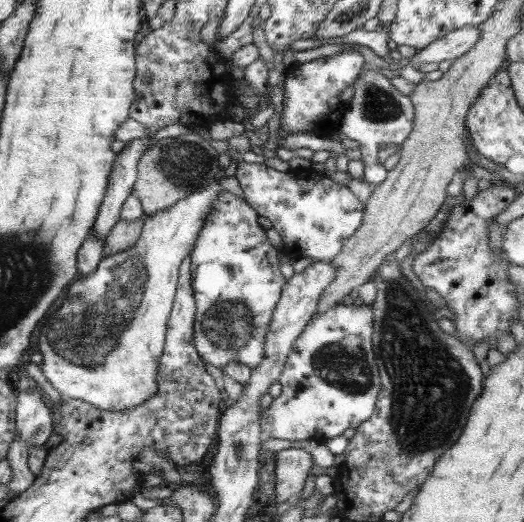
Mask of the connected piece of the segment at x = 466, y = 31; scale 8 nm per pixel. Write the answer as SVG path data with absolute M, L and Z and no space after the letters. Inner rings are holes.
M465 26L464 29L455 30L439 41L433 42L420 50L411 58L411 66L417 69L420 63L441 63L446 60L456 60L466 54L480 38L480 26Z

